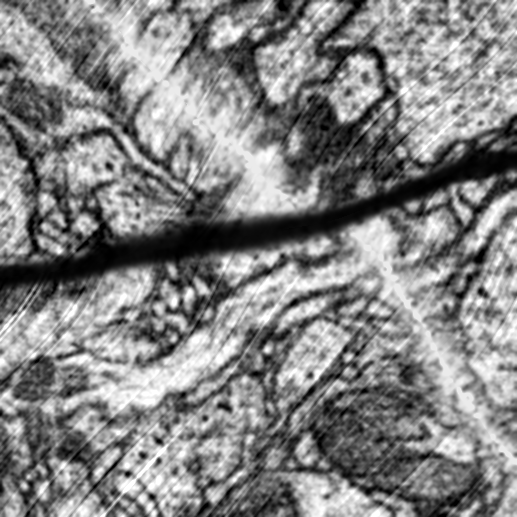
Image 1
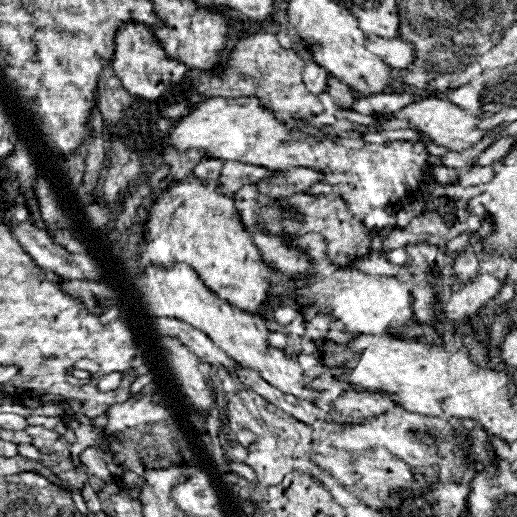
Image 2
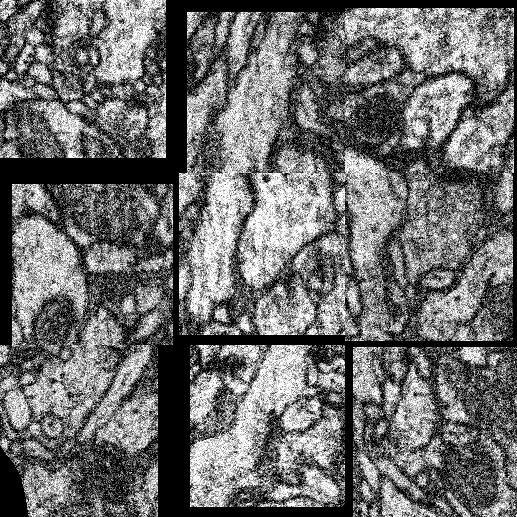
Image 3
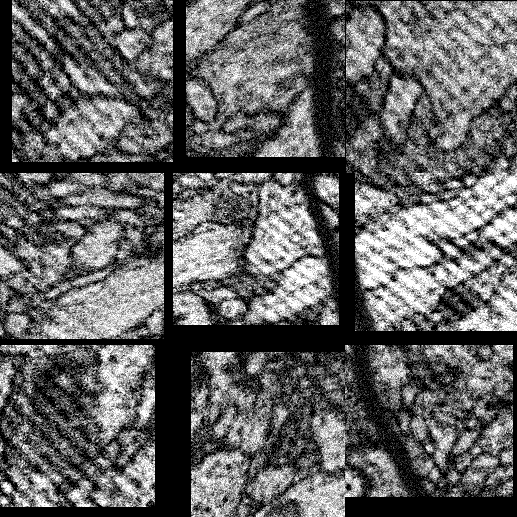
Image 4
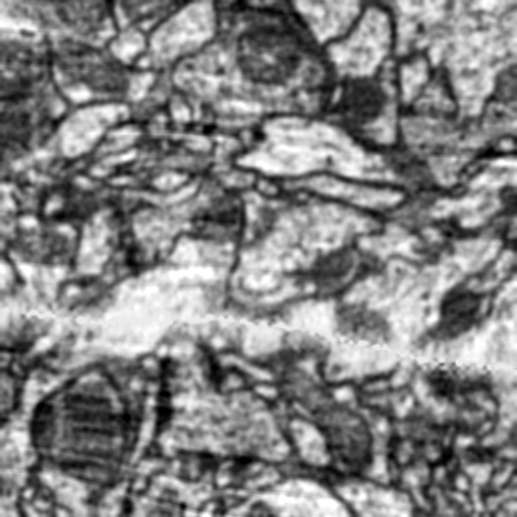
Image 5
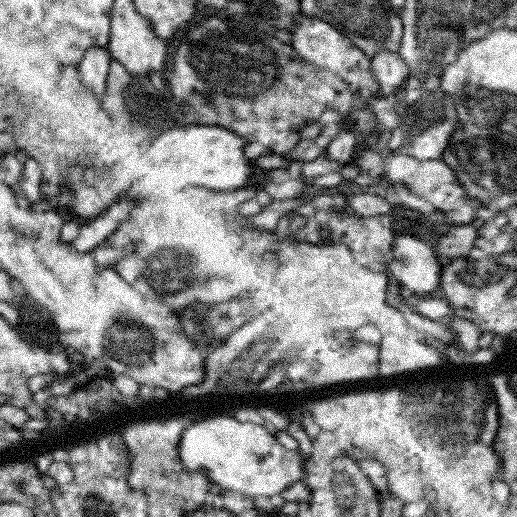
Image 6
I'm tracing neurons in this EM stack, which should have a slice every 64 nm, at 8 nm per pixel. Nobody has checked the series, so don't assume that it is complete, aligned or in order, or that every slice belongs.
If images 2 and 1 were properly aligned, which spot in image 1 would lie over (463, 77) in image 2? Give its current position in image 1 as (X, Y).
(86, 97)

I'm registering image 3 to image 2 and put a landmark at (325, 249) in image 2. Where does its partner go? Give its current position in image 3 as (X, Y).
(306, 324)

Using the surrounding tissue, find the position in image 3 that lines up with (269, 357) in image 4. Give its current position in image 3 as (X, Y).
(193, 298)

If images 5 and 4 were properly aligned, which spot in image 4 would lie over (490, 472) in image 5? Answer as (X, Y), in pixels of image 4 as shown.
(459, 431)

